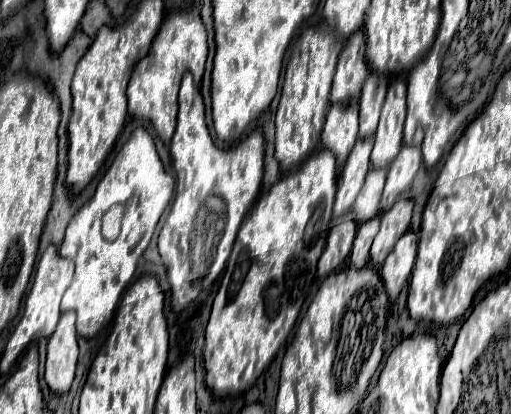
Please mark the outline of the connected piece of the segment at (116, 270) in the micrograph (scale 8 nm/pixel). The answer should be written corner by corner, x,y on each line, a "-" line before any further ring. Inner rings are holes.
137,128
129,142
115,156
111,168
101,178
95,196
73,216
65,232
63,244
77,246
77,254
75,278
63,296
61,310
77,312
79,336
93,338
113,320
117,304
137,270
137,260
149,246
155,226
165,212
173,190
175,178
165,172
151,134
145,128
-
117,202
129,202
127,214
123,218
123,228
115,240
105,240
101,236
101,216

